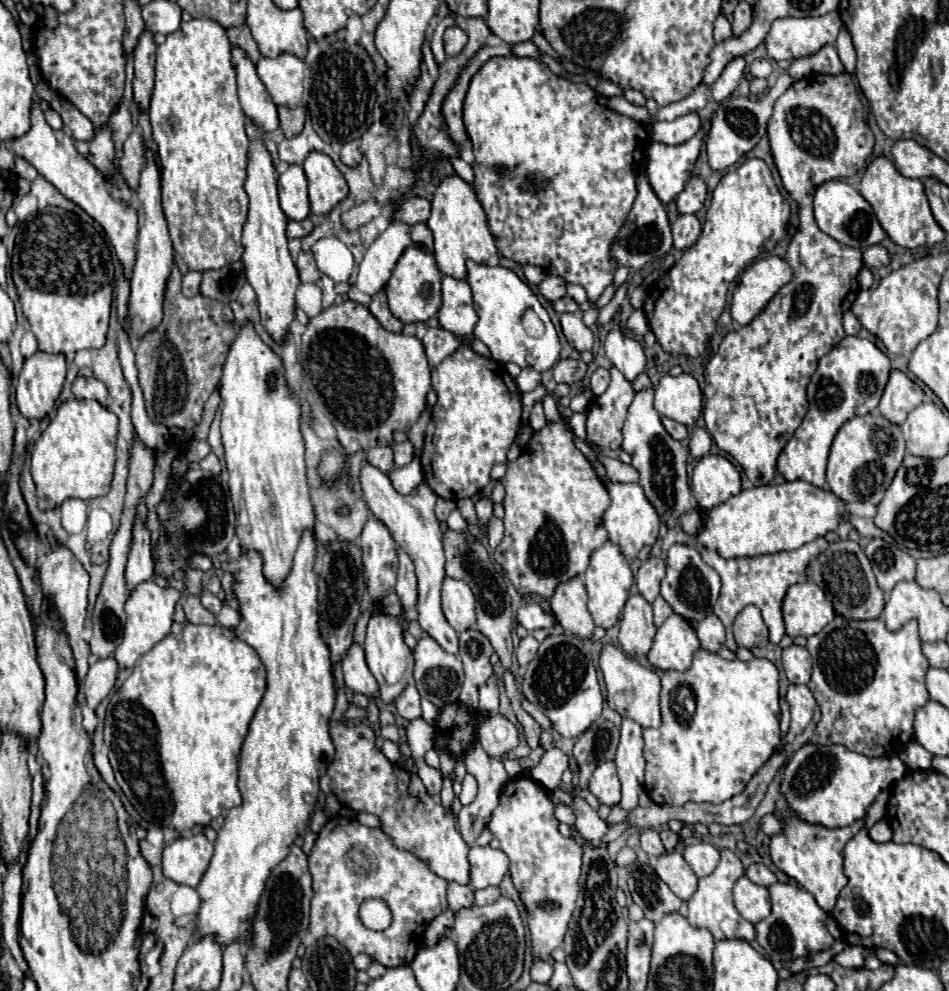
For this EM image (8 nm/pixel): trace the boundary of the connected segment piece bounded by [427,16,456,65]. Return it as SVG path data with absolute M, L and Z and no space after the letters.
M434 16L430 20L430 27L427 31L427 39L430 42L432 53L438 65L446 58L443 35L445 30L450 26L456 26L456 22L451 16L444 18Z

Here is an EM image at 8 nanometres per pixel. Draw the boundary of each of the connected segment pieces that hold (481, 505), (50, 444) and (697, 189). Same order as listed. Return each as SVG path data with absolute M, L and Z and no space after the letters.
M480 499L480 501L474 505L474 509L476 509L478 521L480 521L482 525L486 525L486 521L492 517L492 501L490 501L490 499Z
M72 399L58 407L56 417L34 445L32 479L36 483L38 507L42 511L60 507L66 499L104 497L114 473L114 447L118 417L98 401Z
M698 175L690 177L684 191L676 199L678 211L680 213L696 213L696 211L700 211L704 207L706 195L708 195L708 185L704 183L704 179L698 177Z

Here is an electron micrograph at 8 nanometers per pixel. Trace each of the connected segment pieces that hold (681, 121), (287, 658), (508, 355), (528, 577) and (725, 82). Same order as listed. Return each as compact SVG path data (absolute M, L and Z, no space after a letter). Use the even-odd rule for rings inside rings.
M688 113L678 117L676 121L658 121L652 125L652 141L666 143L666 145L682 145L684 141L692 139L700 129L700 119L696 113Z
M306 529L294 555L292 569L288 577L280 583L280 587L272 585L264 577L262 557L256 551L242 551L236 559L228 559L226 565L226 571L234 579L232 591L242 617L238 627L234 627L234 635L236 639L246 641L250 647L254 647L254 651L260 655L268 673L268 687L242 745L238 779L242 805L232 807L226 813L226 821L214 841L214 857L196 887L202 897L202 907L198 911L200 925L196 927L196 931L216 935L220 945L228 945L234 939L246 945L250 919L256 913L256 905L264 891L264 883L270 875L270 869L288 855L288 847L292 845L292 841L306 829L306 821L310 819L320 793L318 779L326 773L326 767L332 763L336 753L330 737L330 717L334 711L336 689L332 677L332 661L328 661L328 645L320 641L316 599L318 575L314 571L316 557L318 549L314 529Z
M466 261L468 267L468 283L472 287L474 295L474 309L478 313L478 323L474 327L474 335L490 349L492 359L498 363L516 363L520 367L532 367L536 371L550 369L560 355L560 341L558 333L548 317L548 311L542 307L538 297L532 293L532 289L510 269L506 267L488 267L478 265L474 261ZM532 309L538 319L544 323L544 335L532 337L526 333L522 325L524 313Z
M562 417L560 421L548 421L544 429L536 431L530 439L530 443L522 449L520 457L516 461L510 461L508 467L506 467L506 475L500 479L504 489L506 489L506 497L504 497L504 525L506 525L506 533L504 533L504 539L502 543L496 547L494 551L494 559L502 565L502 569L506 571L506 575L510 577L510 581L514 583L514 587L518 589L518 593L526 599L530 593L538 593L538 595L544 595L544 597L552 597L554 593L554 587L560 583L560 581L566 581L574 575L582 575L588 567L588 561L590 561L590 555L600 547L604 545L604 541L608 541L608 535L606 535L606 529L602 525L602 513L608 509L610 505L610 499L608 499L608 491L604 487L604 483L598 479L598 475L594 473L594 467L590 465L590 461L576 449L574 445L574 439L572 439L572 431L568 429L568 419Z
M736 57L736 59L732 59L732 61L724 67L722 75L720 75L720 77L716 79L716 83L710 87L710 95L712 95L712 99L714 99L716 103L722 103L722 99L726 99L726 97L738 87L738 81L740 81L742 75L744 75L744 67L746 67L744 57Z

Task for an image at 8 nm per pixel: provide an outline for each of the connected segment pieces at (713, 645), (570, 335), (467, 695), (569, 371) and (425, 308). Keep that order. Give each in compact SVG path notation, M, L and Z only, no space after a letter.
M714 613L704 617L704 621L700 621L696 625L696 635L700 639L702 649L706 649L706 651L716 653L718 649L724 647L724 625Z
M562 313L560 317L562 323L562 331L568 339L568 343L572 343L572 347L580 353L584 351L592 351L594 345L594 333L582 323L582 313Z
M466 629L460 633L460 661L464 665L466 681L462 685L458 701L468 707L468 711L478 711L478 687L492 675L490 655L494 653L490 641L476 629Z
M564 359L564 361L558 361L554 365L554 379L556 383L566 383L566 385L572 385L576 381L582 381L586 375L586 363L582 359Z
M410 245L398 259L398 263L392 271L392 277L386 285L388 307L390 307L392 315L396 319L400 319L402 323L418 323L418 321L428 321L430 317L434 317L442 305L440 281L442 281L442 273L436 267L434 255L416 245Z

